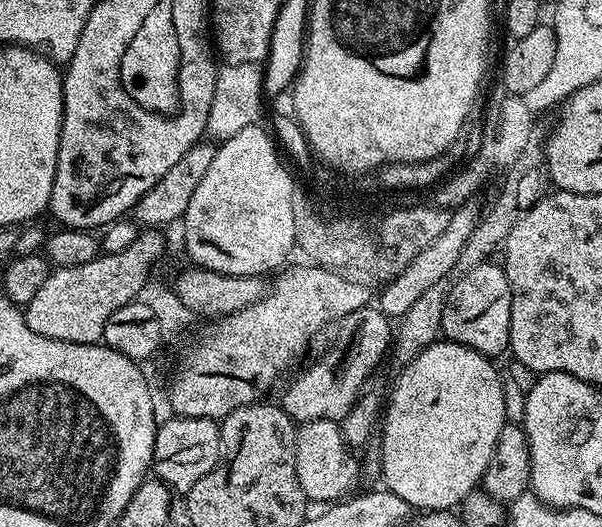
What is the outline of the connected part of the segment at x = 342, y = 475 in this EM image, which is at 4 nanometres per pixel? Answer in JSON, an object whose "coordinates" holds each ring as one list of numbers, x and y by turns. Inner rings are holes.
{"coordinates":[[313,420,302,423,295,432,295,463,297,480,301,480,307,499,312,503,334,504,348,497,361,482,361,462,355,454,344,440,339,422]]}

